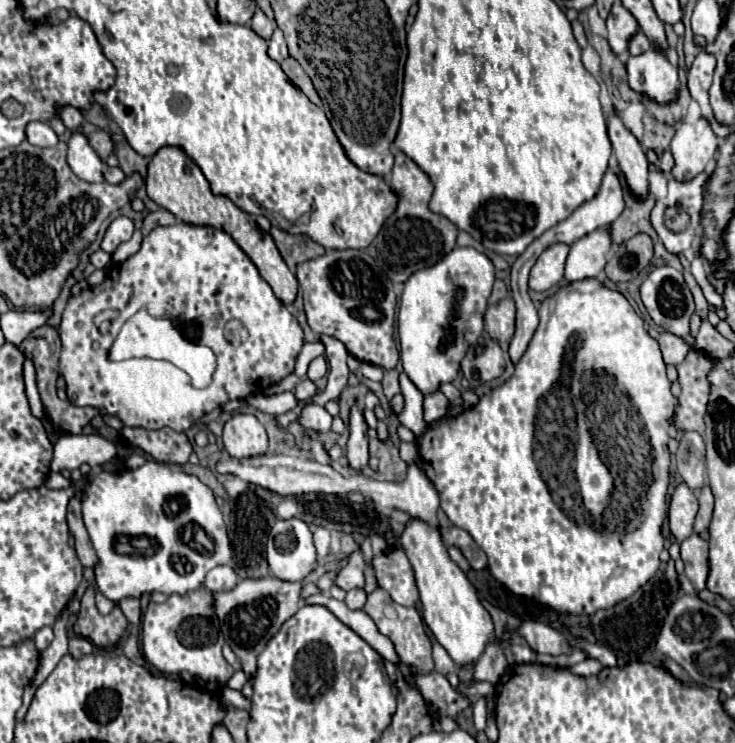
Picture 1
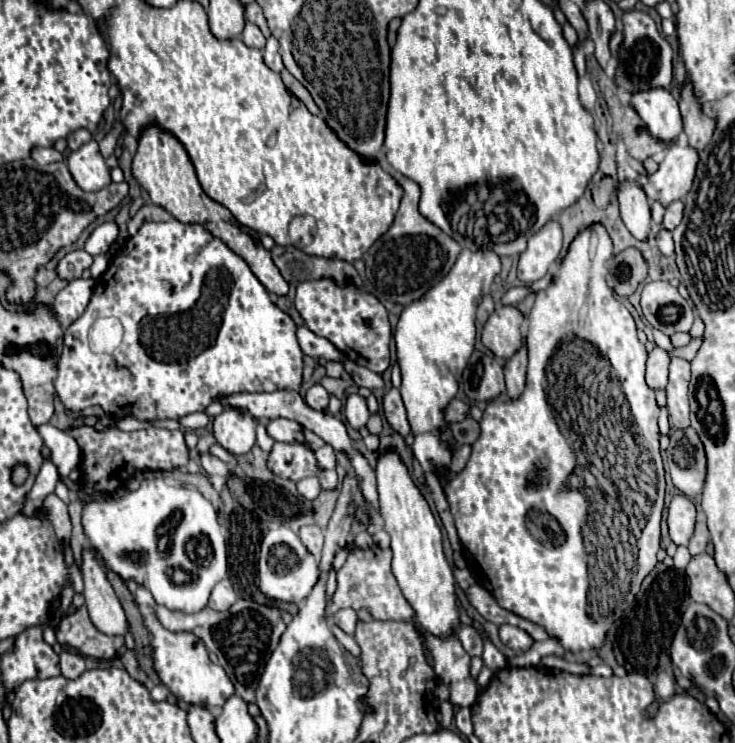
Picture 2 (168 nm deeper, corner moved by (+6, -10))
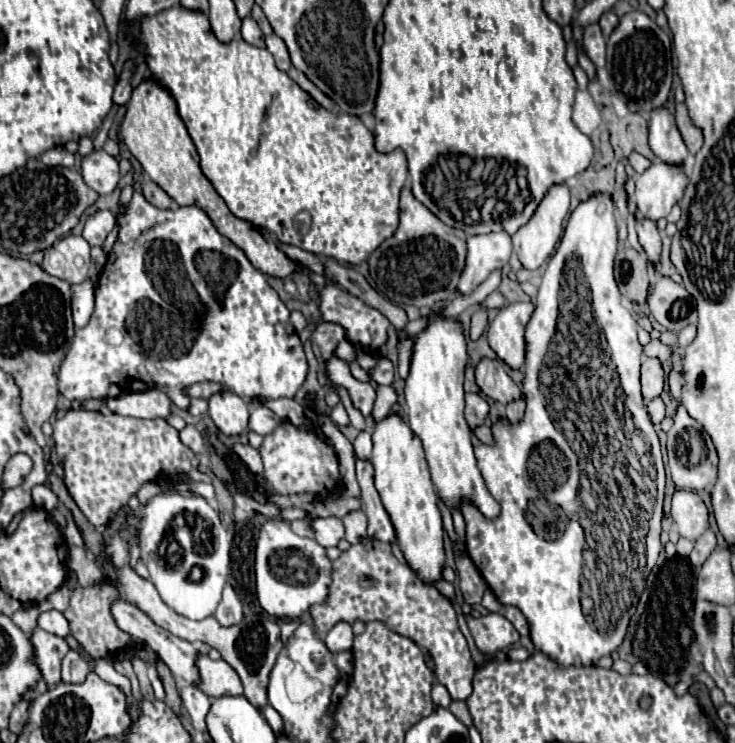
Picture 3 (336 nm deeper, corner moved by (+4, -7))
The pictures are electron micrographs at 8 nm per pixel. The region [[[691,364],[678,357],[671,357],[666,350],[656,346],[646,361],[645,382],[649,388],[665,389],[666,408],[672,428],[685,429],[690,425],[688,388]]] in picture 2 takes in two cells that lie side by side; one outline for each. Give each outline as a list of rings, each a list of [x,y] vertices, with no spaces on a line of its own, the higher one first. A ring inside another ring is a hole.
[[[658,346],[649,352],[645,372],[645,382],[649,388],[655,391],[665,389],[668,383],[670,360],[671,355]]]
[[[671,357],[669,364],[666,408],[672,428],[685,429],[690,425],[688,388],[691,380],[691,364],[678,357]]]

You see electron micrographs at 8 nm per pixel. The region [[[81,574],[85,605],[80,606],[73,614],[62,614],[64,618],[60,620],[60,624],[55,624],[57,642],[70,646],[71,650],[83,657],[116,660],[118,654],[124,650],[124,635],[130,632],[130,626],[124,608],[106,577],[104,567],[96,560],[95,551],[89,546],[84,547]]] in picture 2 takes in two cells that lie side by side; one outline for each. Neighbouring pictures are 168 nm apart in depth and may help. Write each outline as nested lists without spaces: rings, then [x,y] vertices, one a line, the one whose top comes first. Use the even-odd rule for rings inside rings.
[[[84,547],[81,574],[85,605],[92,624],[106,635],[124,636],[130,632],[126,613],[110,584],[93,548]]]
[[[86,605],[73,614],[62,614],[60,624],[55,624],[57,642],[66,644],[71,650],[92,659],[116,660],[124,650],[124,636],[106,635],[100,632],[92,621]]]

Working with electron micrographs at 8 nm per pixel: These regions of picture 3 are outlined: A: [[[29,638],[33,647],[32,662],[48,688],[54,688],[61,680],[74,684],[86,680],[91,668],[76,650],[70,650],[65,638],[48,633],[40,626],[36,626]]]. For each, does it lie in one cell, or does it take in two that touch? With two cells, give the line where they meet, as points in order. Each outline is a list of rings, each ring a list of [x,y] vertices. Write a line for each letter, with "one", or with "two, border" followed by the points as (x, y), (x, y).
A: two, border (69, 649), (61, 659), (61, 679)

